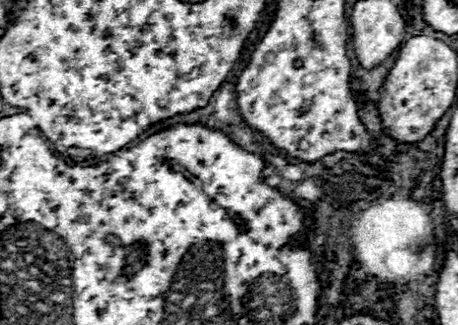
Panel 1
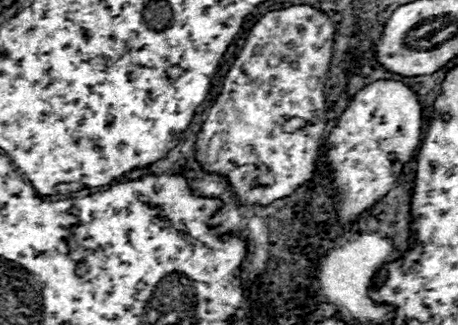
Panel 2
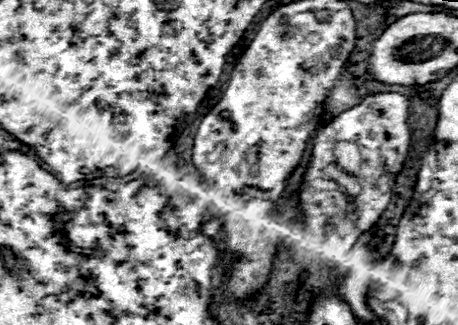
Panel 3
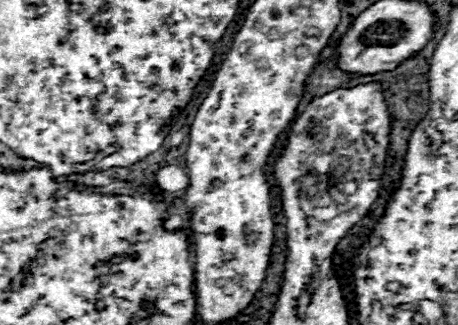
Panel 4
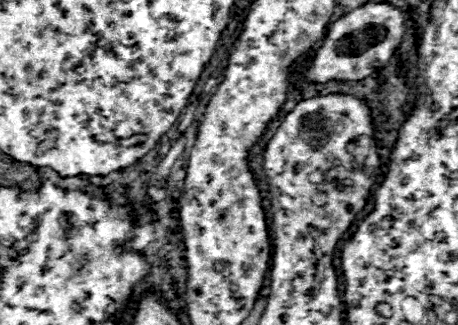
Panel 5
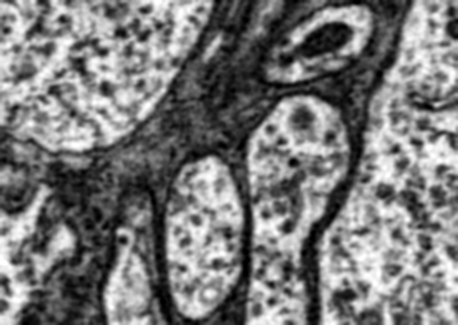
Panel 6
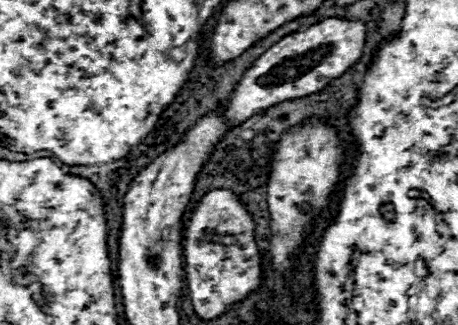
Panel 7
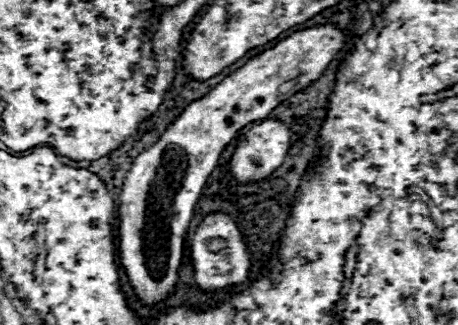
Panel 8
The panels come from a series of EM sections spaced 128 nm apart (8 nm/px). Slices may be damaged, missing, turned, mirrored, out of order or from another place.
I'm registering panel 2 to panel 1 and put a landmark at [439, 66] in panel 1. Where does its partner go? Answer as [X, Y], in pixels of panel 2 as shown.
[414, 106]

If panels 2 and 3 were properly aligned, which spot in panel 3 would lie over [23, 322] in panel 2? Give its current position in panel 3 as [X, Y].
[28, 305]

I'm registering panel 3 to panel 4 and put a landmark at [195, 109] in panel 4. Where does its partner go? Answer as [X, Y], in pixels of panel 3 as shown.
[202, 116]

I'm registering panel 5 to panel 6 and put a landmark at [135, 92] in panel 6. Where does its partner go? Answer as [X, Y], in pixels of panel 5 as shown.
[147, 107]

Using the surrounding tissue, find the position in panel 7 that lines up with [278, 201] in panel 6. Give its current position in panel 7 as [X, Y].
[294, 211]

